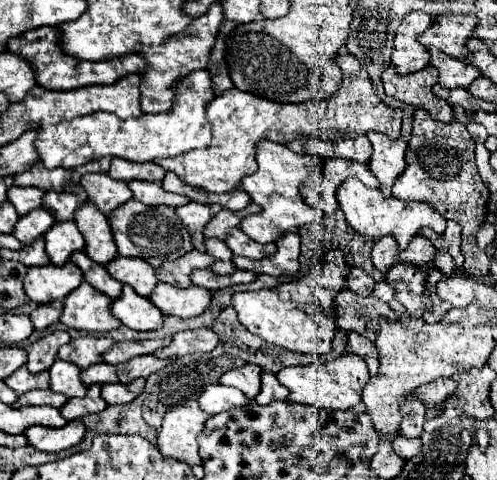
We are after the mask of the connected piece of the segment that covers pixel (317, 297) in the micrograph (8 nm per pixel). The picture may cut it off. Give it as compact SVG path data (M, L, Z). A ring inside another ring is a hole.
M340 249L328 251L322 259L321 270L312 268L302 278L282 283L274 289L262 289L262 291L248 291L248 293L234 293L232 307L238 313L240 323L260 339L284 347L288 351L296 353L328 353L332 349L332 337L336 331L334 325L334 313L332 313L332 301L334 297L344 289L346 285L346 273L350 267L344 261L344 253ZM312 302L318 310L314 315L306 313L306 303Z

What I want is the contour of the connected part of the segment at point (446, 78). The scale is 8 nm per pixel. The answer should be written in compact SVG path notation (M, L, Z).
M428 47L428 51L430 51L430 65L438 69L438 83L442 87L448 89L468 87L470 81L478 77L478 69L470 69L470 65L466 65L464 61L446 57L444 53L438 53L438 49L434 47Z

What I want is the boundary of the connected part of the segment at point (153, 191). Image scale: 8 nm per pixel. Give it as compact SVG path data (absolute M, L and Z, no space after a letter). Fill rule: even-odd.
M128 181L128 187L136 201L144 205L168 205L168 207L180 207L186 205L188 199L184 195L168 193L162 189L160 183L152 181Z

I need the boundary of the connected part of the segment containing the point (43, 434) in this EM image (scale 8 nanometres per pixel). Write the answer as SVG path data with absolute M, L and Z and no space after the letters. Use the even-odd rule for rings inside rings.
M76 419L76 421L66 423L60 429L44 427L44 425L28 427L24 431L24 437L38 451L58 453L58 451L64 451L64 449L70 449L70 447L78 445L84 439L84 431L86 431L84 423L80 419Z

